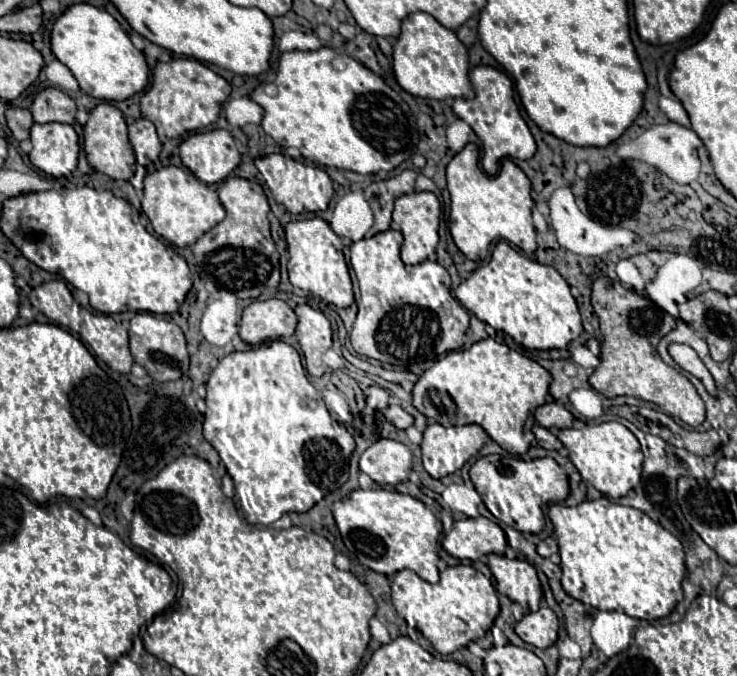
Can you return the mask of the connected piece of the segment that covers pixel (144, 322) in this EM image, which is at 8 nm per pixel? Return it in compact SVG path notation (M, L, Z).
M138 312L130 319L129 348L135 363L142 365L148 375L156 381L172 381L180 379L188 373L188 349L182 329L164 319L163 315L150 312Z

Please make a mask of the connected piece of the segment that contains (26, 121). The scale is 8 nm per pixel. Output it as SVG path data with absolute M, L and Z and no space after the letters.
M8 107L8 109L6 109L6 121L8 121L8 127L10 127L14 139L18 139L18 141L28 139L30 125L34 123L34 121L32 121L32 113L30 113L28 109Z

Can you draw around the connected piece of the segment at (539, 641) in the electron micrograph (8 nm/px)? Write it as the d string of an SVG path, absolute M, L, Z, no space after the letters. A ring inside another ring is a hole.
M542 607L536 613L528 613L516 625L516 633L524 643L534 647L550 647L558 639L558 617L552 609Z

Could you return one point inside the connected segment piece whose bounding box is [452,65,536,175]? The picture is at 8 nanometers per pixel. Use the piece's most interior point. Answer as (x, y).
(493, 114)

